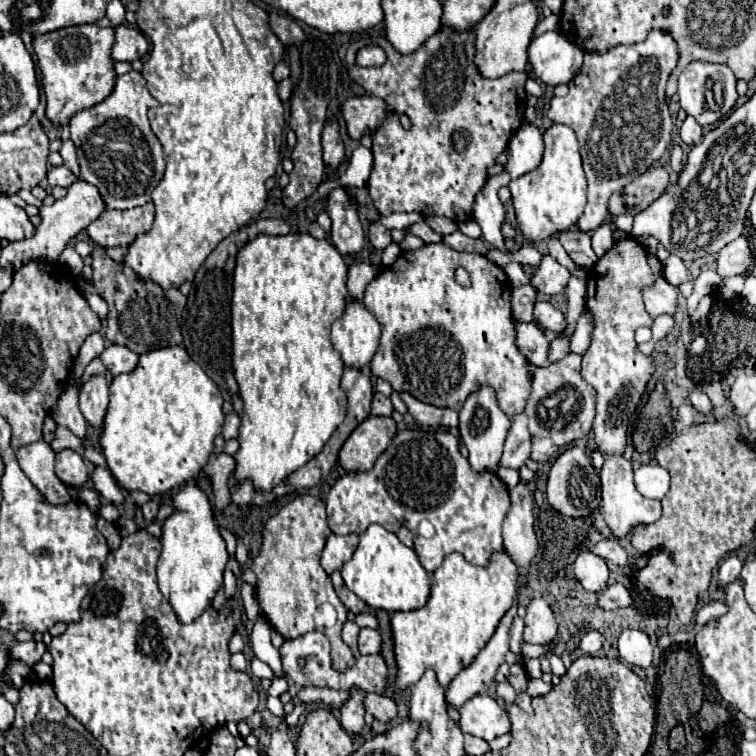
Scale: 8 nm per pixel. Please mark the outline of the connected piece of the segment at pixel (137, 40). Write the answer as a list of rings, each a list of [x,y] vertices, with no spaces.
[[[119,25],[115,27],[115,37],[117,37],[117,43],[113,47],[115,61],[135,61],[149,49],[145,35],[135,27]]]

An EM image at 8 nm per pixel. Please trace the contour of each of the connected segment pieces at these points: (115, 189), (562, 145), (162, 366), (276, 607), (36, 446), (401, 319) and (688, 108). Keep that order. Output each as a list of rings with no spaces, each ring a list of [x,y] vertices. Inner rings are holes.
[[[129,71],[121,77],[117,77],[113,93],[101,101],[95,107],[83,109],[77,115],[73,115],[69,127],[71,127],[71,141],[77,147],[77,161],[81,167],[81,179],[87,183],[95,183],[99,187],[99,193],[111,193],[111,203],[119,203],[119,209],[133,209],[137,205],[145,205],[151,201],[153,189],[163,179],[165,171],[165,157],[159,139],[151,131],[147,109],[151,107],[151,93],[147,91],[145,79],[137,71]],[[97,137],[107,137],[103,141],[97,141]],[[113,137],[139,137],[137,145],[143,149],[145,157],[145,169],[137,169],[133,165],[135,145],[113,139]]]
[[[551,125],[543,133],[543,141],[545,141],[545,151],[539,167],[509,183],[511,201],[519,225],[517,229],[527,241],[543,241],[551,235],[571,229],[579,221],[587,201],[585,199],[587,183],[585,183],[575,131],[567,125]]]
[[[173,345],[141,353],[135,371],[115,377],[109,387],[109,409],[101,431],[101,447],[109,463],[109,471],[125,491],[139,489],[147,495],[157,495],[179,489],[181,485],[195,479],[207,463],[215,447],[213,441],[223,427],[225,415],[221,407],[223,397],[219,393],[219,387],[189,357],[183,347]]]
[[[299,495],[289,501],[281,511],[277,511],[263,527],[263,545],[259,555],[253,559],[253,571],[257,575],[255,595],[259,601],[259,609],[263,617],[267,617],[269,625],[283,635],[283,639],[295,639],[309,631],[315,631],[315,609],[321,603],[331,603],[337,611],[337,623],[329,629],[323,629],[331,641],[331,659],[333,669],[347,671],[355,665],[351,649],[341,639],[341,627],[347,621],[349,609],[341,603],[337,593],[333,591],[331,579],[319,563],[321,551],[325,547],[327,535],[331,529],[327,527],[325,503],[313,495]]]
[[[35,441],[17,449],[19,465],[39,495],[51,505],[67,505],[71,501],[69,491],[53,473],[55,453],[47,441]]]
[[[443,243],[403,251],[391,267],[385,267],[367,285],[363,305],[381,325],[381,341],[371,361],[371,373],[389,381],[395,391],[407,391],[423,403],[459,411],[473,391],[487,385],[497,393],[497,403],[509,419],[525,411],[531,393],[531,377],[527,375],[527,357],[515,347],[511,283],[503,269],[491,263],[485,255],[459,253]],[[457,265],[465,267],[471,275],[471,287],[461,287],[455,281],[453,273]]]
[[[693,61],[679,75],[679,103],[681,103],[681,109],[685,109],[687,115],[695,117],[701,127],[711,127],[721,117],[725,117],[731,111],[731,107],[735,105],[735,101],[737,101],[735,85],[737,85],[737,79],[727,65]]]

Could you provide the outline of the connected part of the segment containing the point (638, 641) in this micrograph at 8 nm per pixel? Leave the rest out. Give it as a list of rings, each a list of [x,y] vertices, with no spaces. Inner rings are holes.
[[[627,629],[618,638],[618,652],[621,659],[627,663],[639,665],[647,669],[653,661],[653,645],[647,633],[641,630]]]

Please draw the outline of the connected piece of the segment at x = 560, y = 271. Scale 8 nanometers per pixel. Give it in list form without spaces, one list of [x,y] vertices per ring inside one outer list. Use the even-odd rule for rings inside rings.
[[[545,255],[539,269],[537,269],[537,275],[531,279],[531,285],[539,293],[555,295],[565,289],[570,277],[571,273],[563,265],[559,265],[551,255]]]

